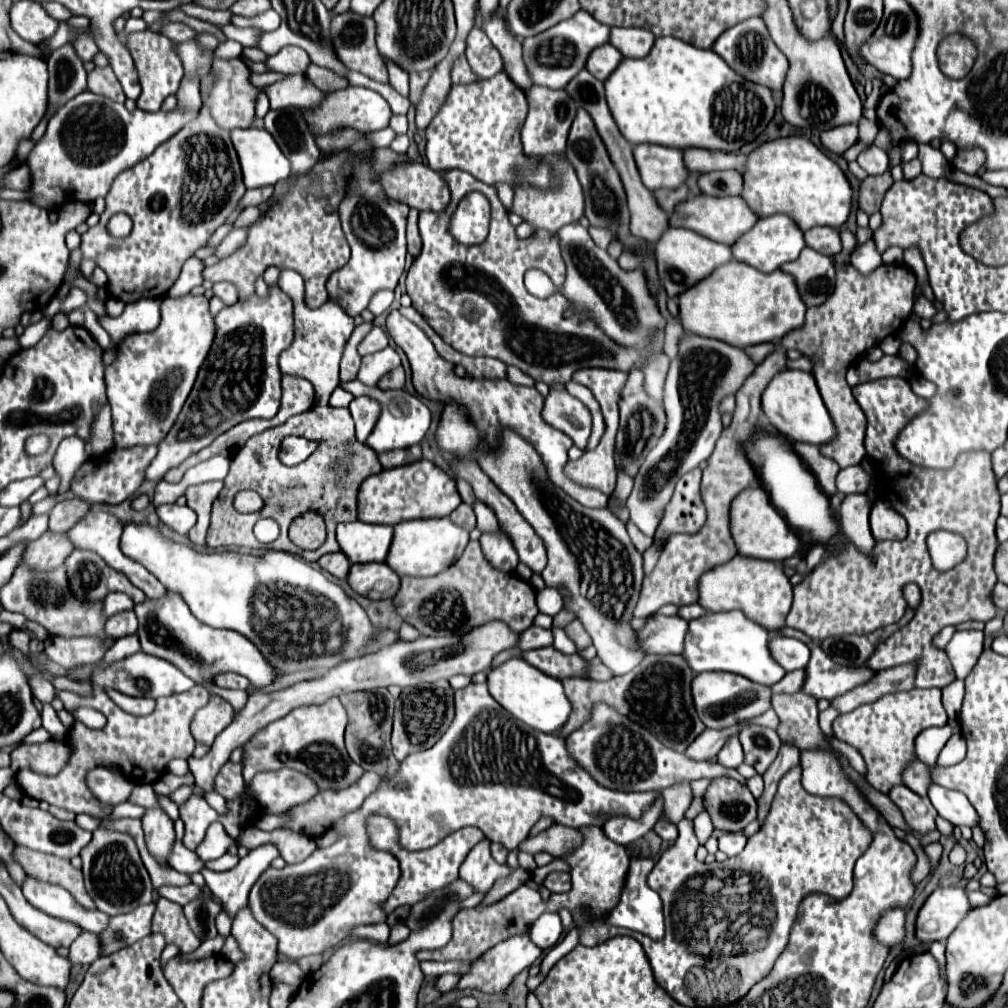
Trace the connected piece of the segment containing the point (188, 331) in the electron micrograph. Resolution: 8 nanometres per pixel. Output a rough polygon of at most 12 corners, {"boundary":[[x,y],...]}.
{"boundary":[[205,296],[161,300],[105,370],[113,438],[159,444],[215,340]]}

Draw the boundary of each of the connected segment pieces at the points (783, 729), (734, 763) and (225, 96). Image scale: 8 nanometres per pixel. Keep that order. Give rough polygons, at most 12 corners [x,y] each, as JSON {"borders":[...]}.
{"borders":[[[773,694],[777,734],[799,750],[829,748],[817,700]],[[731,736],[717,754],[725,768],[737,768],[743,762],[743,750],[737,736]],[[215,58],[203,94],[217,126],[249,128],[257,88],[239,58]]]}

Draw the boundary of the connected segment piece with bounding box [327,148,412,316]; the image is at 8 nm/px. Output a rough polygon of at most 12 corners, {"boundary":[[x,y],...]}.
{"boundary":[[374,149],[355,166],[339,218],[353,258],[329,300],[359,316],[405,270],[409,206],[379,174],[410,161]]}

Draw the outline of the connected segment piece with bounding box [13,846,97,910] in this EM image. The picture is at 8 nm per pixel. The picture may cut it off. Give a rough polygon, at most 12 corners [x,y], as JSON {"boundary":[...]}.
{"boundary":[[13,850],[25,874],[59,884],[77,904],[95,910],[81,870],[67,858]]}

